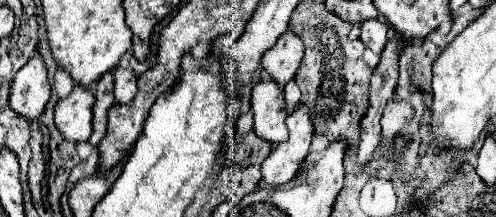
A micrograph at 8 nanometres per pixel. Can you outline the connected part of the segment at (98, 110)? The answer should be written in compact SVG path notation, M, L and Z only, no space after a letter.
M107 72L97 82L97 92L95 92L95 104L93 104L93 136L89 138L89 142L93 146L97 146L101 142L101 138L105 136L105 130L107 130L107 110L113 104L115 104L115 96L113 96L113 74Z

